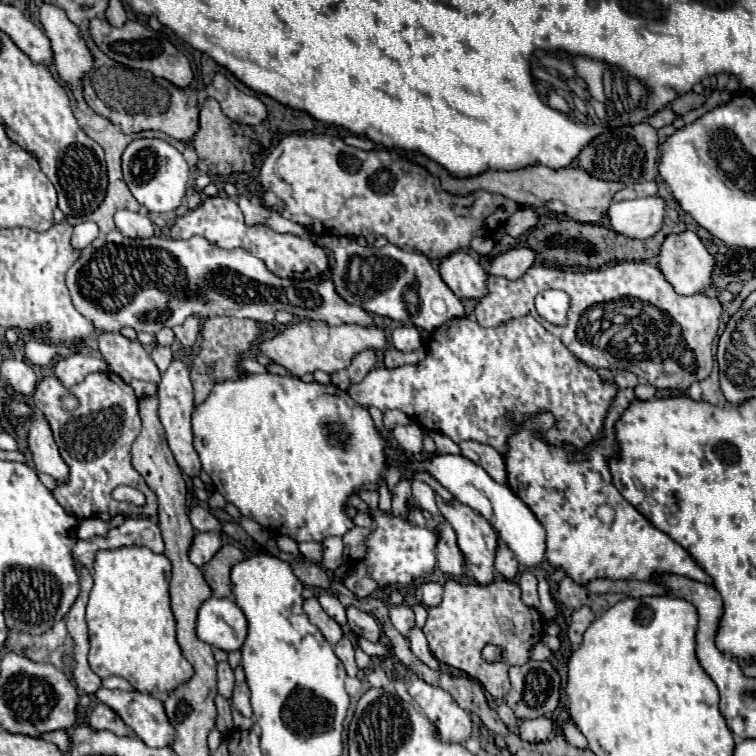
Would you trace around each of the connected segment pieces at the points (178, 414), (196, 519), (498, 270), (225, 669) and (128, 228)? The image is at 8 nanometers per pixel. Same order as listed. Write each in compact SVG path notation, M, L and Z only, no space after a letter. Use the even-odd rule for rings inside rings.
M174 359L172 365L162 373L162 381L158 383L158 397L160 397L158 417L166 429L166 439L174 453L174 459L176 459L178 467L182 469L182 473L186 473L188 477L198 477L202 471L202 465L200 465L198 453L194 451L194 433L192 433L192 413L194 413L196 405L194 405L190 373L182 361Z
M194 507L190 511L190 523L194 525L196 531L216 531L222 533L222 523L204 507Z
M528 247L510 249L492 261L488 273L504 277L508 281L516 281L526 273L528 267L532 267L532 263L534 263L534 251L532 249L528 249Z
M228 661L218 663L218 693L226 699L232 697L232 689L234 689L234 671L228 665Z
M120 209L116 215L114 215L114 221L116 221L116 227L120 229L122 235L126 237L152 237L154 235L154 223L150 221L148 213L146 211L128 211L128 209Z

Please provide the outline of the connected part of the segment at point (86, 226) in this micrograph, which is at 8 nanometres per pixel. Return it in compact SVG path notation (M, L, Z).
M92 221L80 223L74 227L74 235L72 235L72 247L74 249L84 249L86 245L90 245L94 239L98 237L98 227Z

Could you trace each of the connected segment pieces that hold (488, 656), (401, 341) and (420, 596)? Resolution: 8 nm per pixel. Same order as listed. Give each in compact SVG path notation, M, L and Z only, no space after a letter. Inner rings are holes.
M488 644L482 650L482 658L488 663L502 661L502 649L492 644Z
M402 325L402 327L394 329L392 343L398 351L416 351L422 345L422 339L414 325Z
M432 581L422 583L416 589L416 601L420 605L424 605L426 609L440 605L440 601L442 601L442 585L440 583L432 583Z

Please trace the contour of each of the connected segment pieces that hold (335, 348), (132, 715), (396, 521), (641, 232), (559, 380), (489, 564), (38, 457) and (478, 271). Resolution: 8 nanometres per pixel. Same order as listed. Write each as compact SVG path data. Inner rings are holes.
M302 319L290 327L286 327L280 335L260 345L262 353L268 355L274 363L286 367L294 377L304 377L306 373L324 371L332 375L334 371L346 369L352 357L364 349L384 349L386 347L386 333L376 325L340 325L330 327L324 321L308 321Z
M102 687L96 693L96 699L112 707L148 747L166 747L174 741L176 731L172 729L158 697L140 691L112 691Z
M368 509L368 513L376 525L366 537L366 555L362 559L366 563L370 579L374 579L380 587L386 585L408 587L434 573L434 567L438 563L436 561L438 531L432 525L416 527L408 519L392 515L392 511L384 513L380 509Z
M658 195L634 201L618 201L608 209L610 223L616 233L648 239L662 229L666 215L666 201Z
M460 317L446 321L432 333L428 343L428 355L422 363L402 365L396 369L372 369L360 383L350 385L346 393L364 409L400 409L426 431L444 433L454 443L480 441L492 445L500 455L506 455L508 437L516 433L516 429L524 425L530 417L546 411L554 415L556 423L550 429L538 433L538 437L552 447L570 445L578 453L584 451L584 447L600 439L606 413L618 393L618 387L604 381L590 365L584 365L584 361L572 355L562 345L562 341L548 333L534 317L520 317L492 329L484 329L468 317Z
M436 495L436 503L440 513L446 517L446 521L454 527L458 535L458 547L464 553L466 559L466 571L480 583L488 585L494 581L496 571L494 571L494 557L496 557L496 547L498 547L498 533L492 529L492 525L474 509L458 503L458 501L444 501L440 495Z
M36 411L30 419L28 445L32 451L32 459L36 463L36 469L40 473L54 477L58 483L68 481L68 465L62 461L58 453L58 445L54 443L54 437L52 437L50 425L40 411Z
M456 251L440 261L440 275L458 299L482 299L488 295L486 271L464 251Z

